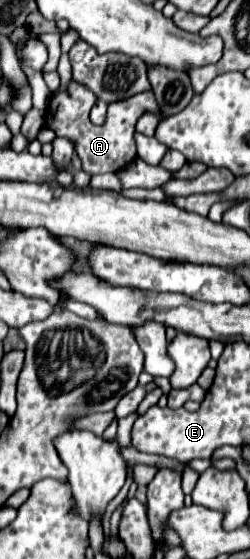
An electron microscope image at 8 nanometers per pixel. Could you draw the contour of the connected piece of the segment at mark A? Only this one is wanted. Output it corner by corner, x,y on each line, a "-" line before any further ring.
70,80
68,88
62,92
56,92
48,104
46,112
46,124
56,132
56,136
68,136
76,144
76,154
82,162
82,170
88,174
106,174
122,170
126,164
137,158
137,148
134,140
135,126
138,118
144,112
158,112
158,104
154,100
152,92
140,92
120,102
110,102
106,112
106,122
102,126
92,124
90,111
96,103
96,96
92,90
76,80

